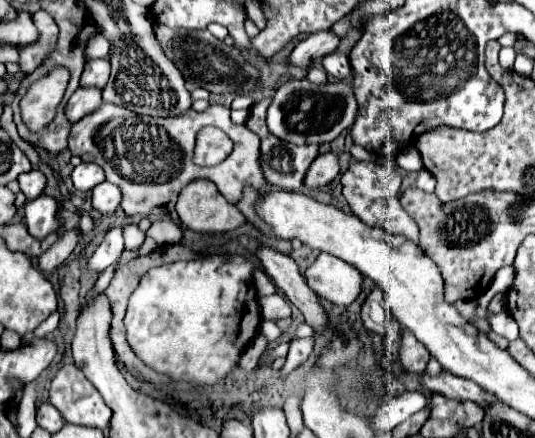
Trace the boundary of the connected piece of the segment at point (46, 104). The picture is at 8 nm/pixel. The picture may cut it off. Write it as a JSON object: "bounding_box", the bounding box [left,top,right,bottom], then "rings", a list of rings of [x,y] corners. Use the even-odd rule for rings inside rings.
{"bounding_box":[21,67,67,131],"rings":[[[61,67],[53,69],[47,77],[33,83],[29,87],[33,95],[27,95],[21,101],[21,115],[23,115],[23,121],[31,127],[31,131],[43,129],[55,117],[55,109],[63,97],[59,93],[59,81],[67,81],[63,73],[59,75],[59,69]],[[41,89],[45,89],[45,97],[41,95]]]}

